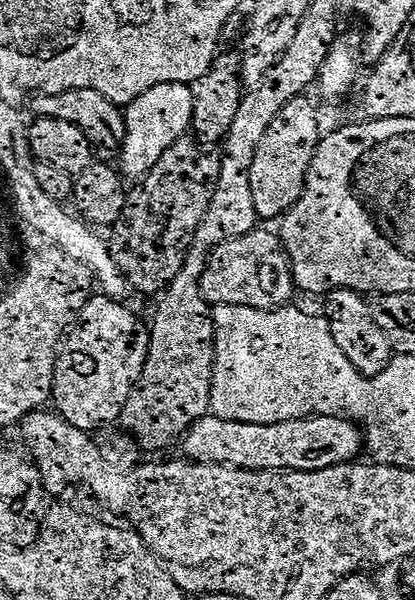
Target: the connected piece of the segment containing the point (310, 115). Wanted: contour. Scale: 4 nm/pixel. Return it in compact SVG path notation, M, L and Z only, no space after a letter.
M303 94L292 98L276 118L272 126L264 130L260 146L256 146L256 158L252 158L250 185L252 186L252 206L256 206L259 221L277 221L293 208L302 197L306 185L306 175L312 166L314 152L318 149L318 108Z

